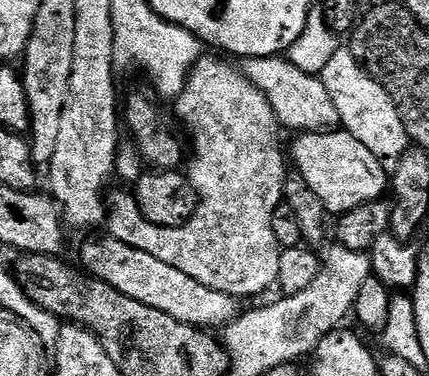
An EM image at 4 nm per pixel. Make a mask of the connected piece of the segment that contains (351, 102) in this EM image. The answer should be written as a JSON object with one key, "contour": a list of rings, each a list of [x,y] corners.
{"contour":[[[340,46],[336,50],[336,54],[328,60],[328,66],[321,72],[320,79],[328,94],[332,94],[332,102],[336,102],[341,127],[350,132],[356,142],[368,146],[368,150],[372,150],[378,160],[396,162],[411,147],[410,135],[404,130],[404,122],[400,122],[400,114],[396,114],[392,98],[388,98],[388,90],[384,90],[380,82],[366,73],[349,47]]]}

